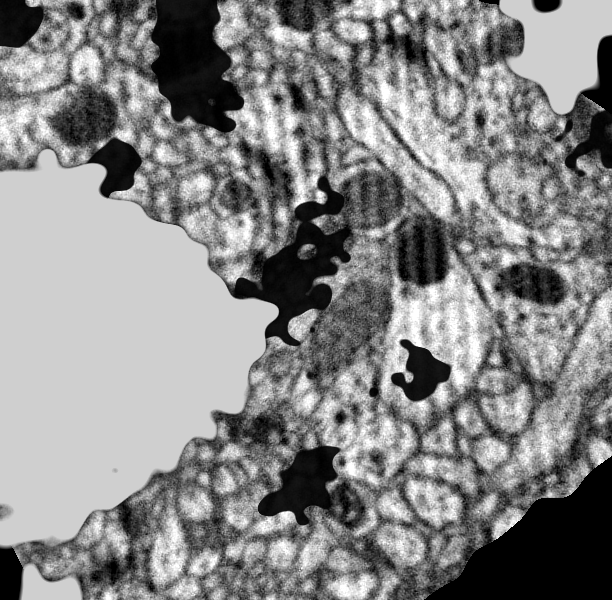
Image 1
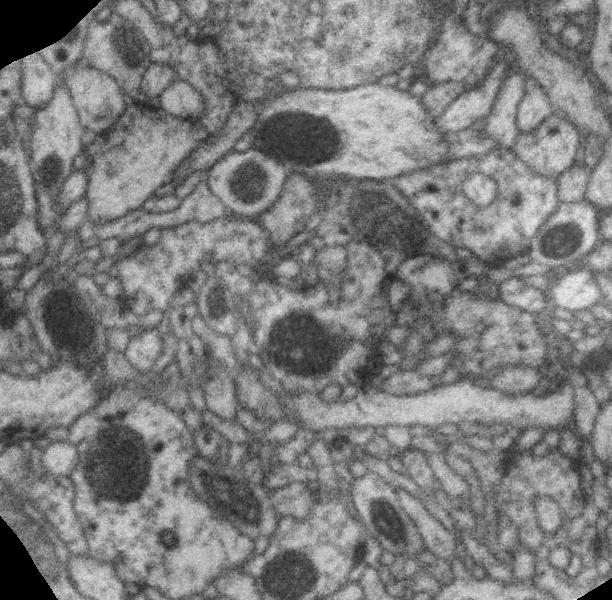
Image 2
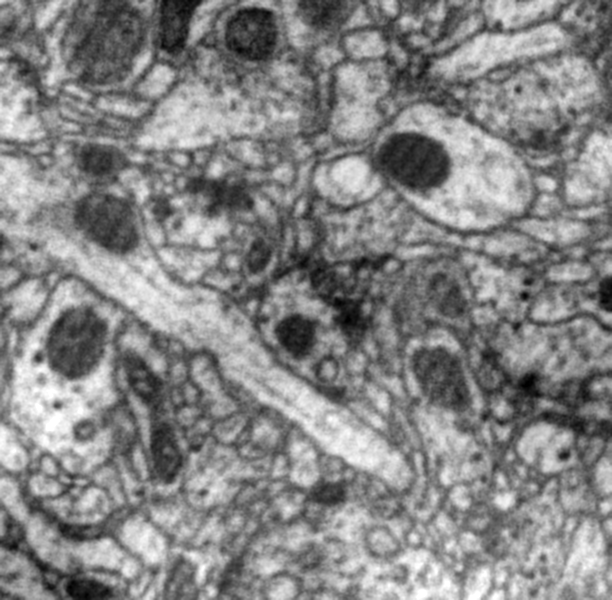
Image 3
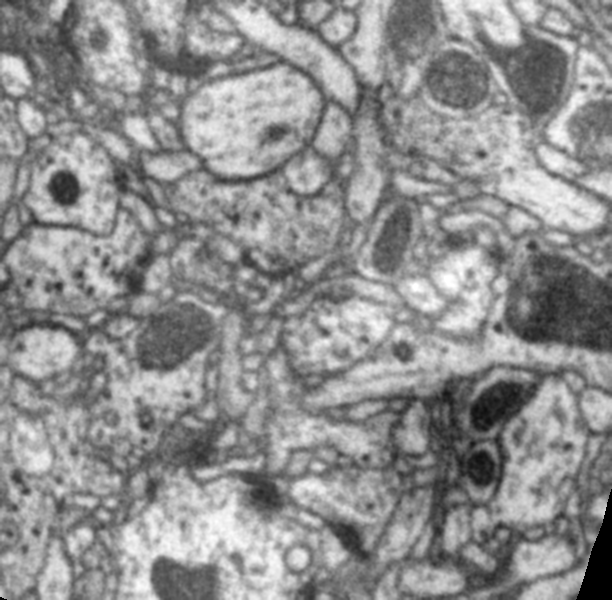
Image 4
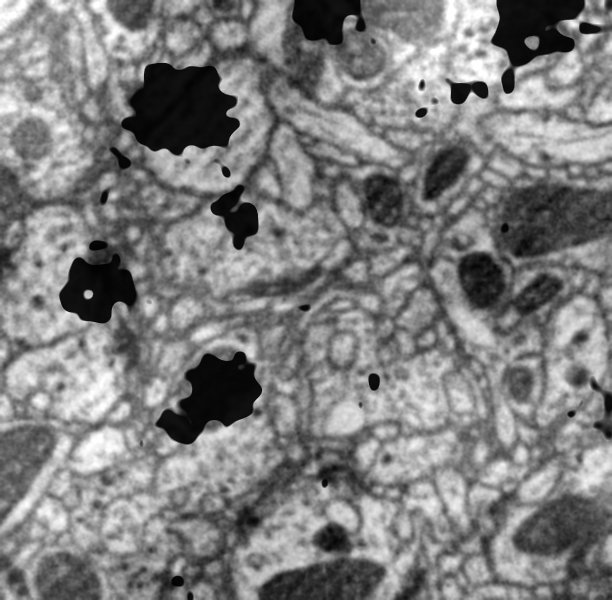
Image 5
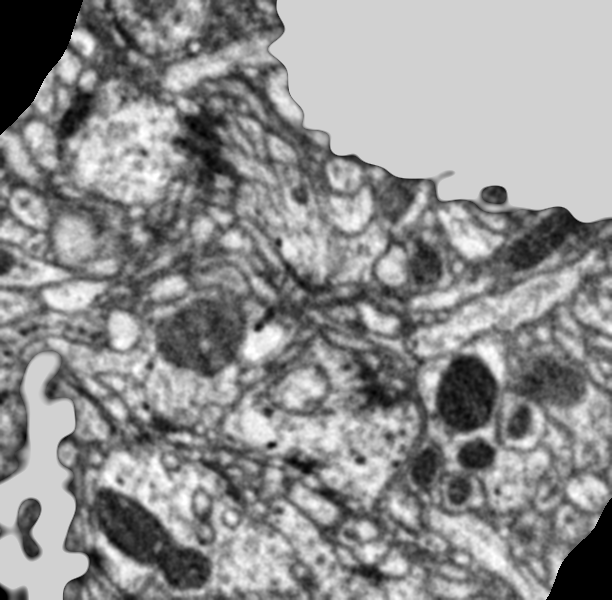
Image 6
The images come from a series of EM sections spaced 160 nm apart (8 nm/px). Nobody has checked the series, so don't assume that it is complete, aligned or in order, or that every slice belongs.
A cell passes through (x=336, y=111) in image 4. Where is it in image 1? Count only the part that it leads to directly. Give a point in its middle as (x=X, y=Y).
(x=449, y=101)

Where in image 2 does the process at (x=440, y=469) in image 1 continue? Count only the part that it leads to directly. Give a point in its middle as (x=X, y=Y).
(x=533, y=109)

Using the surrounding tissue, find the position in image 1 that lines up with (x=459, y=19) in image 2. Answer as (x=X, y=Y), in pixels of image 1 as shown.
(x=560, y=386)

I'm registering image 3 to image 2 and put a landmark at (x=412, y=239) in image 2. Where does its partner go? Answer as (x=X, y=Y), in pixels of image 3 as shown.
(x=455, y=313)

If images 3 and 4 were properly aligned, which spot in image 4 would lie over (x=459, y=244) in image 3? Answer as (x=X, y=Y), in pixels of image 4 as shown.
(x=201, y=205)

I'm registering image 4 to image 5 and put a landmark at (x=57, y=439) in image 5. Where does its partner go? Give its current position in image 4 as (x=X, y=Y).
(x=17, y=320)

